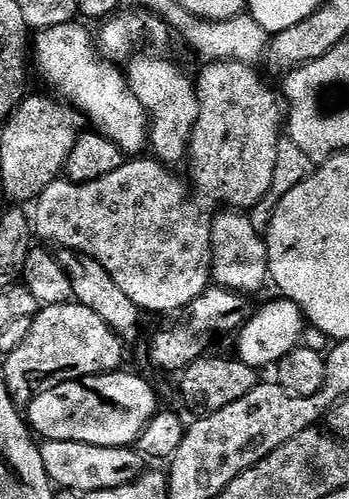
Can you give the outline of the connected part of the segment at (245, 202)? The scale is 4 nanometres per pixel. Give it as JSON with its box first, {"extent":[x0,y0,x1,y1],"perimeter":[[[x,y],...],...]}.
{"extent":[29,62,285,314],"perimeter":[[[209,62],[202,67],[195,82],[199,97],[199,115],[191,133],[189,163],[191,182],[195,185],[195,199],[187,198],[187,190],[174,169],[151,156],[139,156],[124,161],[121,168],[109,172],[92,182],[56,180],[34,199],[29,217],[36,239],[44,238],[55,248],[79,250],[93,256],[113,276],[125,296],[137,304],[140,311],[152,310],[163,314],[166,310],[187,308],[206,291],[213,278],[211,268],[211,224],[206,210],[214,211],[218,202],[228,202],[231,208],[255,206],[266,194],[272,193],[274,164],[281,131],[285,126],[285,110],[281,98],[267,87],[254,65],[245,62]]]}

